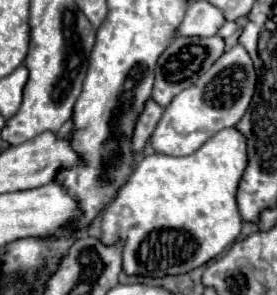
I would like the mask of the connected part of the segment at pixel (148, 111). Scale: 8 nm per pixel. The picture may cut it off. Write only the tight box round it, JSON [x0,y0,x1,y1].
[133,100,163,154]

